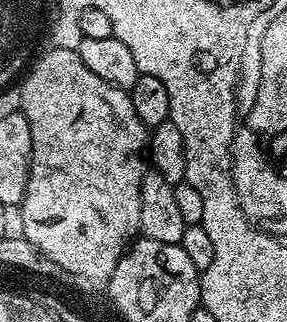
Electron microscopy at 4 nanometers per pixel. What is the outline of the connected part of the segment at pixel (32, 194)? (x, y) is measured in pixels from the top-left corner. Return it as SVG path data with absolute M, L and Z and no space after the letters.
M73 47L54 48L34 62L25 73L20 104L20 110L28 118L28 130L32 130L32 158L28 190L20 205L20 232L28 242L34 240L46 249L58 263L81 273L87 285L105 285L112 270L116 270L118 259L142 227L140 206L142 175L148 171L144 159L148 130L140 118L136 118L136 110L132 110L129 91L104 82L104 78L96 78L96 74L80 62Z

